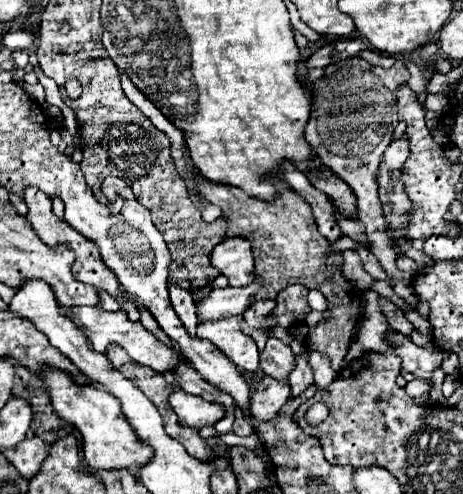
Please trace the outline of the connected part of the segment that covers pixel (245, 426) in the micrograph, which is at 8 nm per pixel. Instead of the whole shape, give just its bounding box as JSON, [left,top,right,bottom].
[234,406,254,436]

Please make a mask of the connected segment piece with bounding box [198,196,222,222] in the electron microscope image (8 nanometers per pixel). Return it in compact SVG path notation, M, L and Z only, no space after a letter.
M198 196L198 202L202 204L202 216L204 216L204 220L206 220L206 222L214 222L216 218L220 218L220 216L222 216L222 210L220 210L218 206L210 204L206 198Z

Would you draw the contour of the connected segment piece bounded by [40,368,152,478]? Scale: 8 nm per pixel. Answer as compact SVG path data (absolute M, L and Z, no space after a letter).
M44 368L40 372L40 380L44 382L52 408L60 420L72 424L78 428L82 434L82 448L84 448L84 458L88 466L92 468L128 468L136 478L140 466L144 466L152 458L152 450L134 436L134 430L126 422L122 410L120 410L120 400L112 396L110 392L98 388L96 382L90 384L76 384L68 372L60 372L58 368Z

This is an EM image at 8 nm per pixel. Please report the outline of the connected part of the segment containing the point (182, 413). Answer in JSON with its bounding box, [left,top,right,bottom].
[170,390,224,430]

